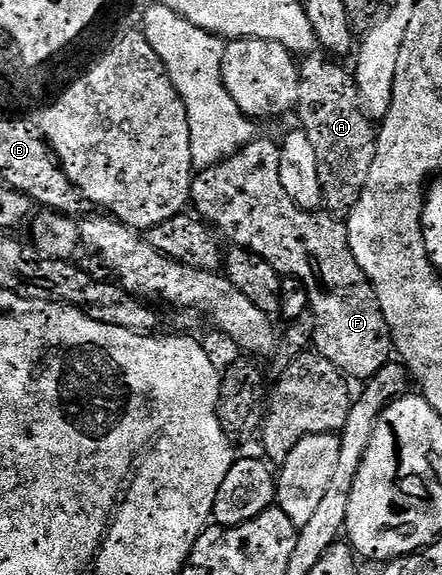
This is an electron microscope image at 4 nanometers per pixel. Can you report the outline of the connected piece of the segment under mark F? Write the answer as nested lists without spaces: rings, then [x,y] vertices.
[[[255,139],[249,141],[239,153],[234,153],[230,157],[225,157],[218,165],[211,165],[203,168],[201,171],[195,172],[194,179],[190,183],[190,205],[193,212],[197,214],[206,225],[213,227],[219,234],[223,233],[231,242],[231,246],[245,250],[249,254],[259,256],[260,259],[266,260],[271,264],[272,268],[278,272],[282,277],[294,277],[306,289],[306,294],[310,300],[309,312],[314,314],[314,344],[313,348],[324,359],[328,359],[337,367],[342,374],[347,378],[353,379],[355,377],[358,383],[365,383],[369,381],[372,375],[376,375],[376,371],[380,371],[380,367],[391,364],[392,361],[392,338],[390,329],[386,326],[384,319],[384,311],[378,302],[378,296],[368,278],[364,275],[364,271],[360,271],[360,263],[356,263],[356,255],[352,255],[352,247],[348,243],[348,231],[345,224],[337,216],[331,215],[325,211],[311,211],[309,209],[302,209],[292,199],[288,199],[288,195],[284,191],[284,187],[280,183],[280,145],[275,141],[261,141]]]

